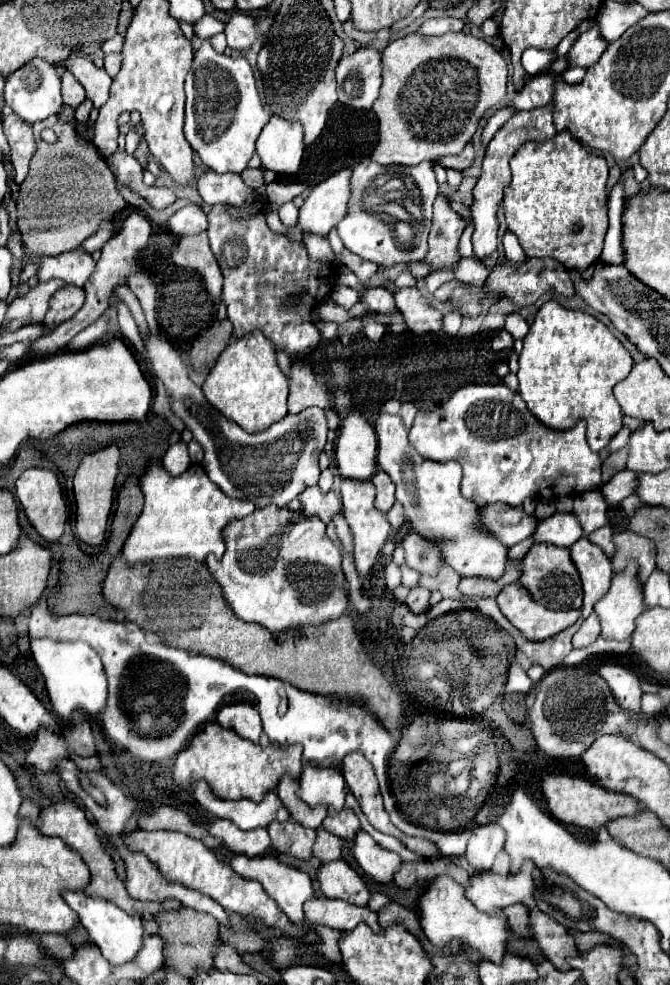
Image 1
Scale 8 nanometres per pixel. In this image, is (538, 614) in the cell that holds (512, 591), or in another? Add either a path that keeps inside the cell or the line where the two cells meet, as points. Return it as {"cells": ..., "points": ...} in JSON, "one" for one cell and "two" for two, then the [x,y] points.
{"cells":"one","points":[[523,617]]}

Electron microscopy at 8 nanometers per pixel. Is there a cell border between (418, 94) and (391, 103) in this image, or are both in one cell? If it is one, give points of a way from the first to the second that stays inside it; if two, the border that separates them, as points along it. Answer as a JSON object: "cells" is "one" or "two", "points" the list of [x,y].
{"cells":"one","points":[[406,99]]}

